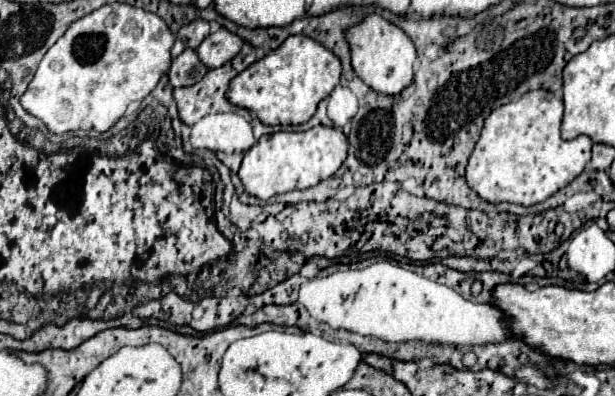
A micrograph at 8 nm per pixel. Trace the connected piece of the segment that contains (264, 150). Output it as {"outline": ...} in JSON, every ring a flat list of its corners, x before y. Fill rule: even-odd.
{"outline":[[315,126,307,132,275,132,261,136,243,156,239,178,247,194,269,200,275,194,305,190,333,176,347,158,347,136,335,126]]}

